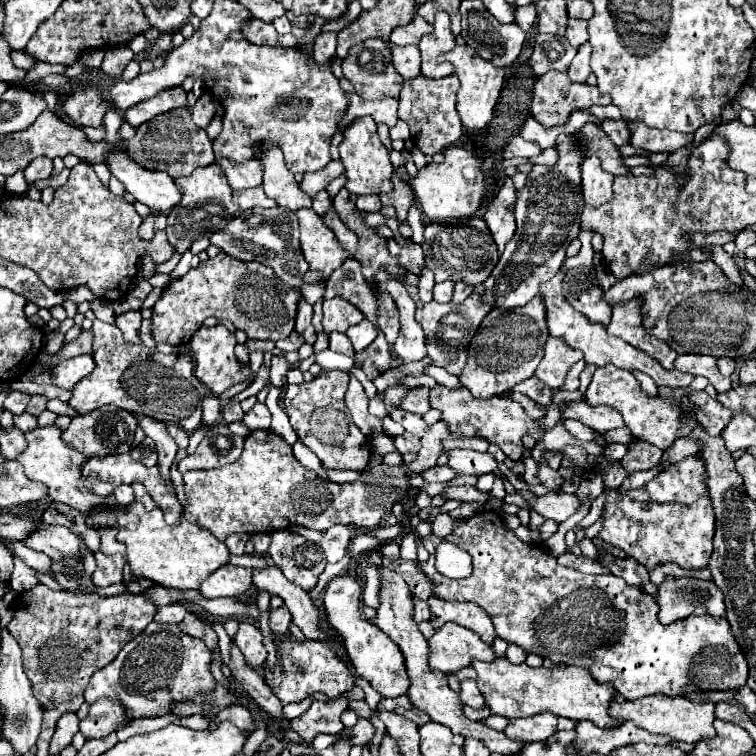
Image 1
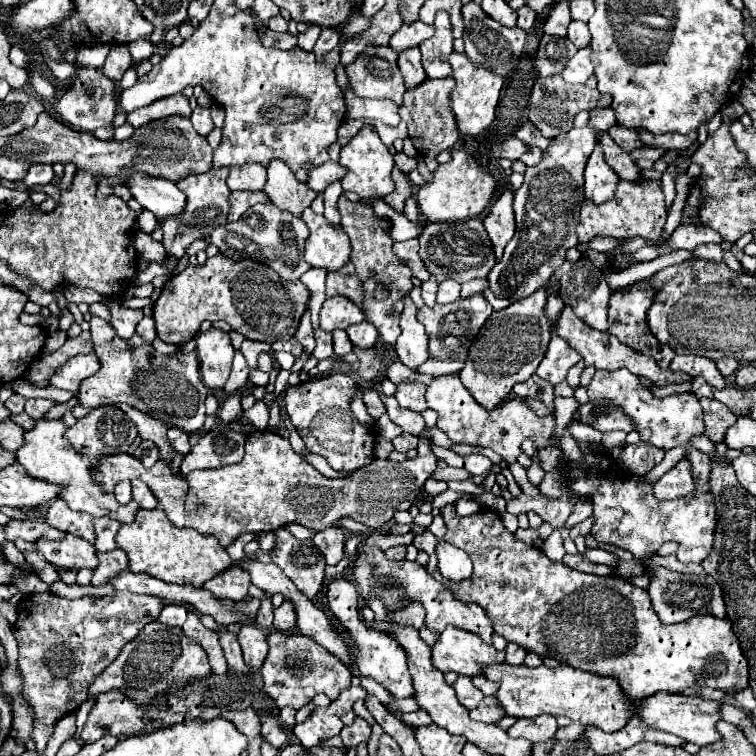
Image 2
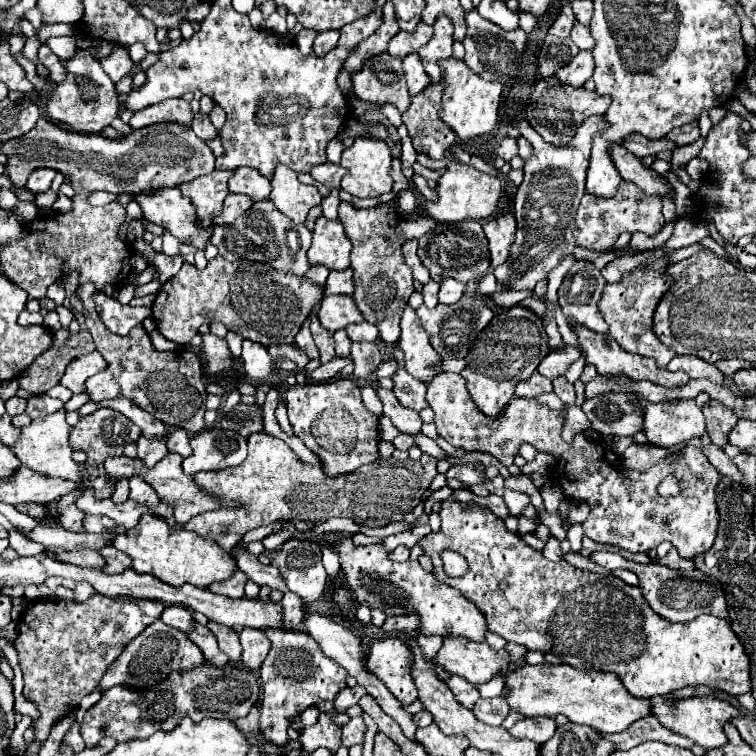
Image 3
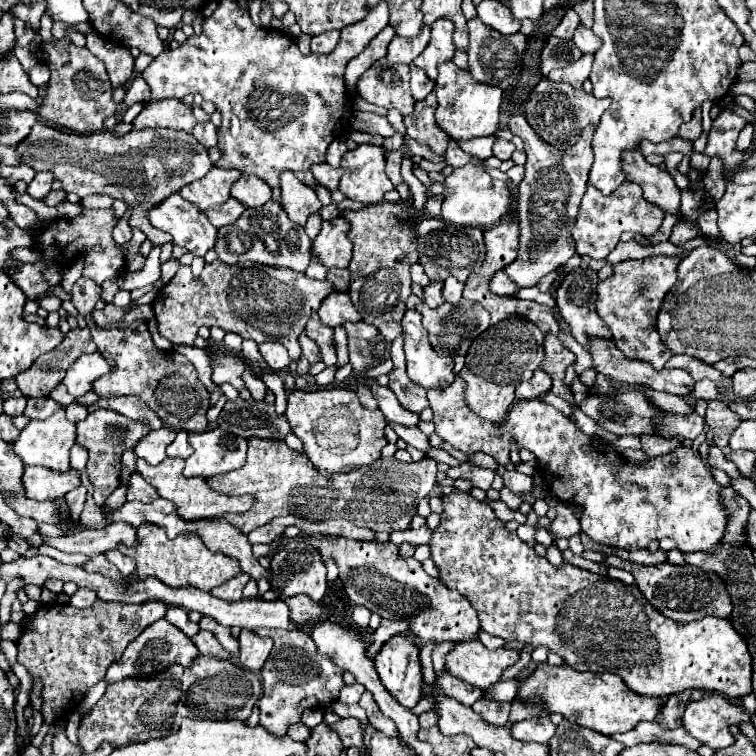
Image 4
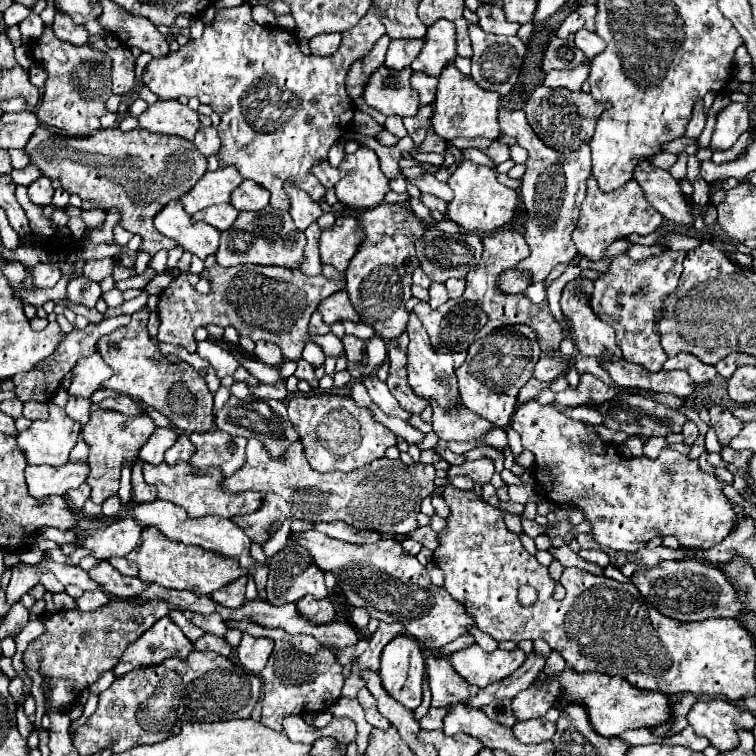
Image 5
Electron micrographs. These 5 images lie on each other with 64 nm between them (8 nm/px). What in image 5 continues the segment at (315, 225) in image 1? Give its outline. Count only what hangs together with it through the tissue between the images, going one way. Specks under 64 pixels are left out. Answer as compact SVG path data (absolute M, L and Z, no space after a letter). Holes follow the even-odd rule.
M338 216L336 224L322 232L320 236L320 258L324 264L334 266L336 270L346 270L350 258L356 254L362 232L352 216Z

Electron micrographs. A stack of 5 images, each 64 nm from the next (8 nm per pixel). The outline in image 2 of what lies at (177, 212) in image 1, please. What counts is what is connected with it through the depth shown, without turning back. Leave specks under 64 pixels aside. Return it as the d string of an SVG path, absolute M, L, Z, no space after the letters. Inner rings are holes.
M212 168L208 174L196 174L196 176L188 176L184 180L180 180L176 186L186 194L186 208L180 214L180 220L166 220L164 222L164 248L168 250L168 254L182 258L186 254L186 248L202 238L208 240L212 228L226 224L226 216L228 216L228 208L230 208L230 190L226 186L226 178L228 178L228 168Z

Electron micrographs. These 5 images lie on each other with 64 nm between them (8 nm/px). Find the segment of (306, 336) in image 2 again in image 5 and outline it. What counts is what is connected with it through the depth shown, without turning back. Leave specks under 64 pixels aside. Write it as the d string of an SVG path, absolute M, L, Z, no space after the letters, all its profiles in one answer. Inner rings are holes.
M308 342L308 344L304 346L302 358L304 358L306 362L310 362L312 366L324 364L324 352L322 352L322 348L320 348L316 342Z

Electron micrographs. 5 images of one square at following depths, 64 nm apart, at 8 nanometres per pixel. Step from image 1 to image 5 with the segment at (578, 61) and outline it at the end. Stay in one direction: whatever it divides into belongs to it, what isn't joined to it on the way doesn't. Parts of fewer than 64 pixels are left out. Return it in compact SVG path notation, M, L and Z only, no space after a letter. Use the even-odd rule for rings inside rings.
M584 62L576 68L570 68L570 70L552 70L546 74L544 84L550 88L564 86L568 90L580 90L584 80L588 78L588 72L590 72L590 62Z

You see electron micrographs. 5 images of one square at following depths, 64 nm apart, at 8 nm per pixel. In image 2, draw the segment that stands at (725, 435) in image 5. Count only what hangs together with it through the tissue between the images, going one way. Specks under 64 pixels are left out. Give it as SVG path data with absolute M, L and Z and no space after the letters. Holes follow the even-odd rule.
M700 398L700 406L704 412L704 434L712 442L722 442L726 430L736 422L736 414L714 398Z

